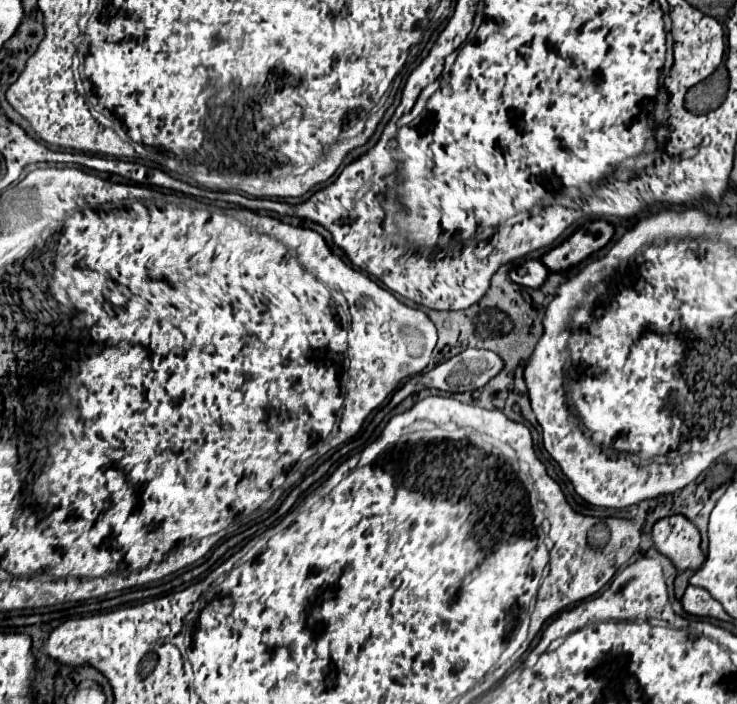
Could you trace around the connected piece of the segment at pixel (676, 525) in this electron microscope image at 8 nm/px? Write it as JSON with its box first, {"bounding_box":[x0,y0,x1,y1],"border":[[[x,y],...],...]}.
{"bounding_box":[652,514,706,570],"border":[[[684,514],[660,518],[652,526],[652,542],[658,552],[668,556],[676,570],[698,570],[706,560],[700,550],[700,530]]]}

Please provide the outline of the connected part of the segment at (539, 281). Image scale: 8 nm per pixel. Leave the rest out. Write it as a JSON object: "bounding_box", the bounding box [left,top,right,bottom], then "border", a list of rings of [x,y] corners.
{"bounding_box":[510,260,550,288],"border":[[[528,260],[520,268],[510,270],[510,278],[516,284],[526,286],[526,288],[542,288],[548,274],[550,274],[550,270],[540,260]]]}

